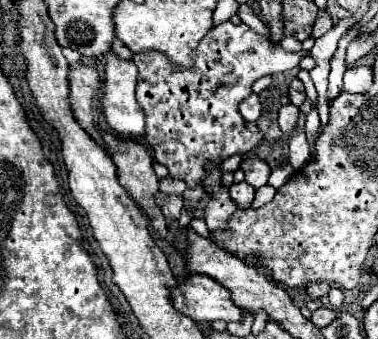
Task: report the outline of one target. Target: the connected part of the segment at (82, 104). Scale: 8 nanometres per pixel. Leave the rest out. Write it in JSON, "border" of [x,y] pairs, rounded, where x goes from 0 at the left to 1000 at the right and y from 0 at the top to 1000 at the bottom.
{"border":[[[188,198],[183,215],[183,257],[188,257],[188,316],[198,327],[204,357],[230,381],[230,392],[283,440],[267,386],[246,363],[246,292],[267,263],[267,233],[241,198]]]}

